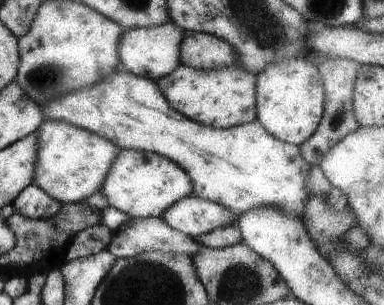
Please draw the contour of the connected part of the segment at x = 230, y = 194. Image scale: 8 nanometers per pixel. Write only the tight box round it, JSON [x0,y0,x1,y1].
[41,67,313,221]

